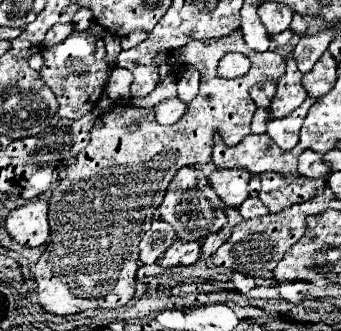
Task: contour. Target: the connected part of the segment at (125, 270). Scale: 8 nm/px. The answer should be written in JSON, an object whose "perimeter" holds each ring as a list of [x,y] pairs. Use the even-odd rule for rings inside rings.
{"perimeter":[[[234,30],[230,36],[224,36],[222,40],[190,40],[190,44],[184,44],[178,48],[178,52],[172,52],[172,59],[177,64],[192,65],[200,72],[200,94],[188,104],[188,114],[172,126],[160,126],[154,118],[154,108],[136,108],[128,106],[124,102],[114,102],[112,108],[108,108],[104,114],[100,114],[94,122],[94,128],[90,130],[90,144],[76,156],[76,164],[66,168],[66,176],[62,176],[60,184],[52,192],[48,204],[48,220],[50,220],[50,238],[46,244],[46,252],[42,254],[42,260],[46,260],[42,266],[44,276],[38,282],[38,302],[46,312],[52,314],[74,314],[84,308],[86,294],[84,294],[84,280],[82,280],[82,296],[78,296],[78,280],[62,280],[62,278],[88,278],[88,290],[86,292],[100,292],[100,308],[116,308],[126,304],[134,296],[134,280],[138,266],[138,242],[146,230],[150,230],[152,216],[162,202],[162,196],[174,178],[176,170],[182,166],[194,166],[202,162],[210,162],[212,154],[212,136],[218,132],[226,144],[238,144],[244,136],[250,134],[250,122],[256,112],[256,104],[250,100],[250,86],[264,82],[264,80],[278,80],[286,72],[286,64],[280,54],[276,52],[254,52],[246,46],[242,40],[242,32]],[[226,52],[242,52],[250,58],[252,68],[248,74],[224,80],[216,74],[216,64]]]}

